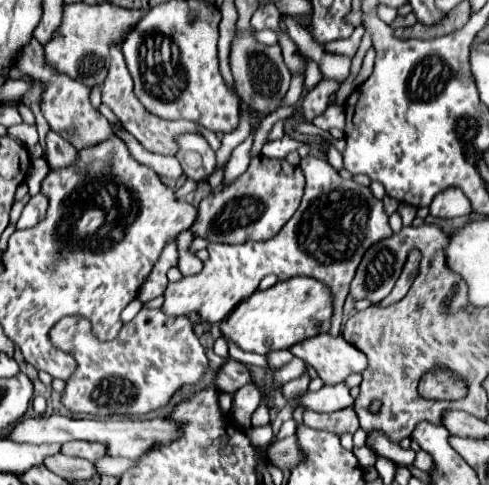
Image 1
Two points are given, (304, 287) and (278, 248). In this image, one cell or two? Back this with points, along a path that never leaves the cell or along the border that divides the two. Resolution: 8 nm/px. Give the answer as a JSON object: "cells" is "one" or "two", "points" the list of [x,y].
{"cells":"two","points":[[279,281],[287,281],[297,276],[306,276],[326,284],[332,298],[332,316],[329,331]]}

